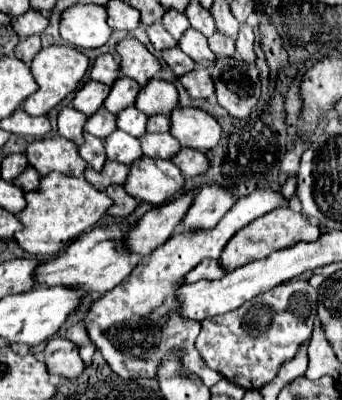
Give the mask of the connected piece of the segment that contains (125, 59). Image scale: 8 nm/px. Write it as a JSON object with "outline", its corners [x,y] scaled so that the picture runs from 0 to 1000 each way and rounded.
{"outline":[[[371,90],[342,110],[342,135],[348,135],[348,165],[354,185],[371,195],[389,195],[406,210],[436,205],[471,170],[465,150],[395,95]]]}

